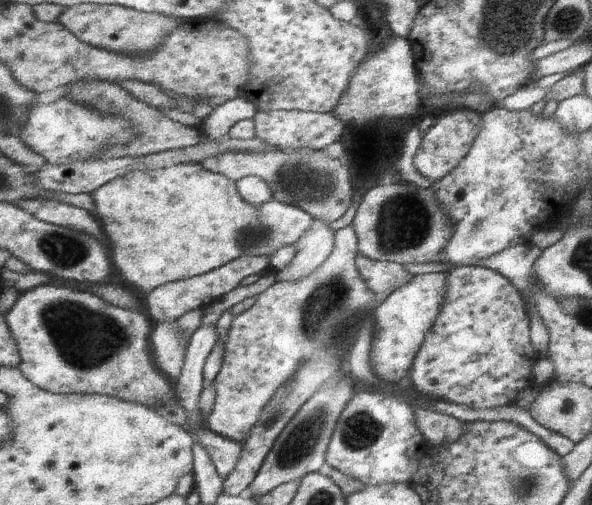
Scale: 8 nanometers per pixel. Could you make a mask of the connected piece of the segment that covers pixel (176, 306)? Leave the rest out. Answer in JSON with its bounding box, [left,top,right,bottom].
[144,256,270,323]

